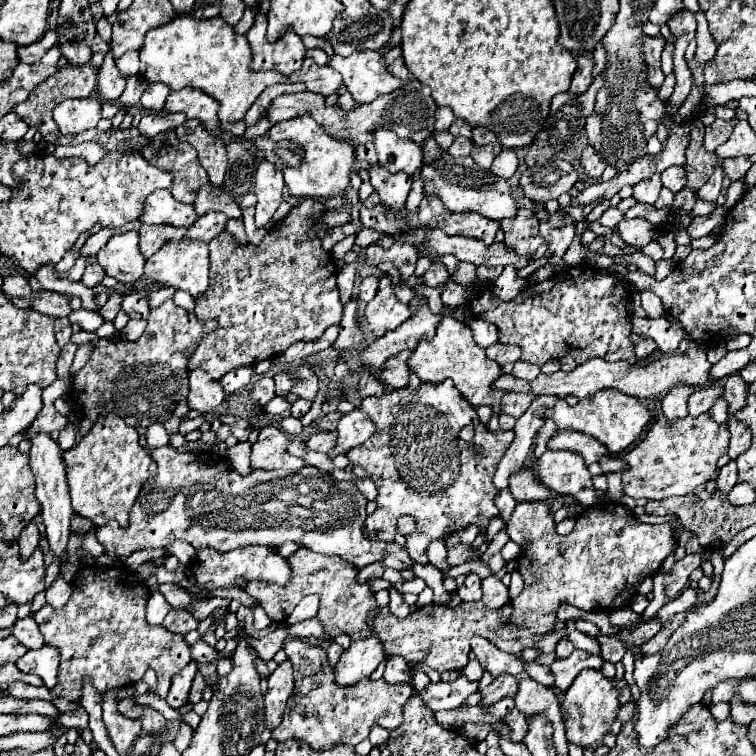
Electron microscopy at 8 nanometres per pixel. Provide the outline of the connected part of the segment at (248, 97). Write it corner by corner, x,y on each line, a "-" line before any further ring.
176,16
166,26
158,26
144,36
144,46
140,50
140,76
148,82
162,82
170,90
182,90
186,86
198,88
218,102
218,118
222,124
240,122
246,110
256,102
260,92
270,84
308,84
306,90
318,92
322,96
334,94
342,78
330,66
320,66
312,58
304,58
300,72
290,76
278,72
252,72
252,54
246,36
236,34
230,24
220,16
210,20
196,20
194,16

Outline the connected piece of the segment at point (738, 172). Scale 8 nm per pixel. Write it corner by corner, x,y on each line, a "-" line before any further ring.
738,156
738,158
724,158
722,160
722,168
724,168
726,176
730,176
732,182
740,180
742,176
746,176
746,172
748,172
750,166
752,164
748,162
748,158
742,158
742,156

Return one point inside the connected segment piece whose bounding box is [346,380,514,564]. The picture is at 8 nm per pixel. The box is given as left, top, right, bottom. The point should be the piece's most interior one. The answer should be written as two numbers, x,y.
415,458

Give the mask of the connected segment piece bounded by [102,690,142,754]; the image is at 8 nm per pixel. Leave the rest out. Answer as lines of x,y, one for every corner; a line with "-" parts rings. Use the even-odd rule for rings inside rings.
110,690
104,694
104,700
102,700
102,710
104,710
104,724
108,728
108,734
110,734
110,740
114,744
114,748
124,754
128,752
136,738
142,734
142,726
140,726
140,720
130,720
126,716
122,716
118,712
118,701
116,700
116,691

